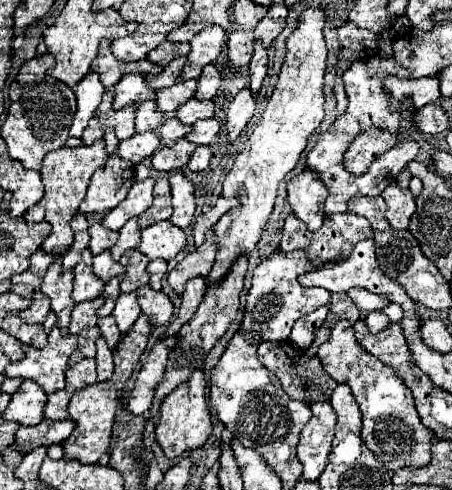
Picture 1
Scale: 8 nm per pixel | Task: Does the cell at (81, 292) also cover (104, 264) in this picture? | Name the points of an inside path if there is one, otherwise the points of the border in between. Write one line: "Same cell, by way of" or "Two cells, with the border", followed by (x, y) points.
Two cells, with the border (93, 256), (94, 273), (98, 277), (100, 277), (100, 279), (103, 279), (106, 282)

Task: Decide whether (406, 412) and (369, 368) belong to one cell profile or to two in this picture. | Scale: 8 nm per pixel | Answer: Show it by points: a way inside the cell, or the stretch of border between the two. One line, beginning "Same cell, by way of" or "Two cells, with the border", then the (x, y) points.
Same cell, by way of (397, 402)

